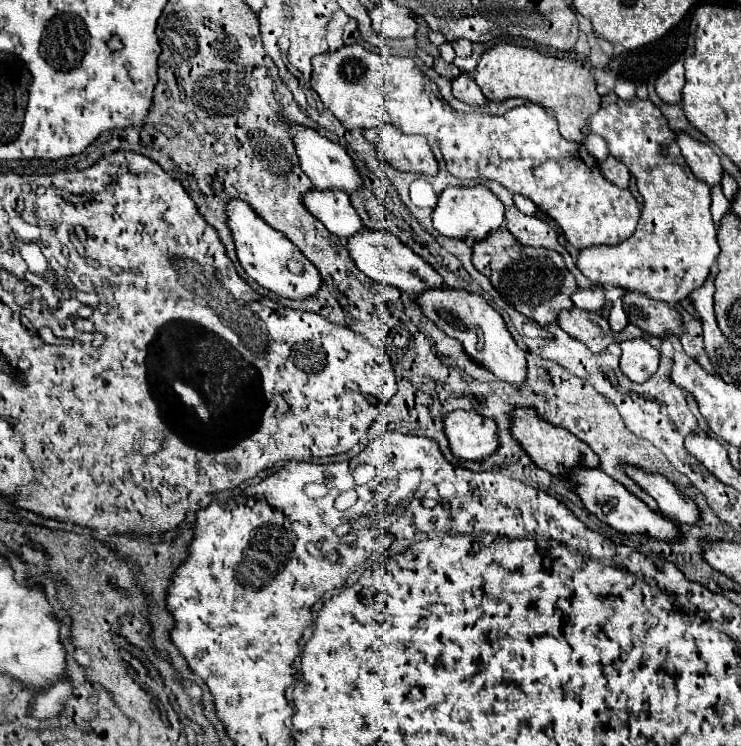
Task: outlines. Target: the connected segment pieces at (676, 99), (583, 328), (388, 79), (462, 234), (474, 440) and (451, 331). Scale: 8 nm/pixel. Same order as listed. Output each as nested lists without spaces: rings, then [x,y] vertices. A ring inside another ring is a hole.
[[[675,62],[673,66],[669,66],[657,80],[655,80],[655,90],[659,94],[659,98],[667,104],[679,104],[681,102],[681,90],[685,84],[685,76],[683,76],[683,62]]]
[[[571,308],[569,312],[561,312],[559,314],[557,324],[569,336],[573,336],[579,342],[583,342],[593,354],[605,352],[609,344],[625,342],[625,340],[633,340],[633,338],[647,338],[649,344],[653,344],[655,348],[661,348],[661,340],[657,340],[655,336],[645,334],[643,330],[635,328],[633,324],[629,324],[621,332],[613,332],[609,328],[609,322],[599,312],[587,312],[587,310]]]
[[[361,44],[343,46],[337,52],[319,54],[313,58],[313,74],[311,88],[319,94],[321,102],[339,118],[345,128],[375,128],[383,124],[393,124],[405,134],[423,134],[431,136],[437,142],[443,142],[443,158],[447,170],[455,178],[463,180],[497,180],[513,194],[523,194],[535,202],[539,210],[549,214],[555,222],[559,222],[567,240],[583,250],[595,244],[619,244],[635,232],[639,220],[637,200],[629,190],[623,190],[609,182],[597,164],[597,160],[587,152],[583,144],[567,142],[559,130],[555,120],[545,114],[537,104],[517,106],[507,110],[505,114],[493,116],[483,110],[459,114],[453,110],[445,98],[439,94],[437,84],[427,78],[411,58],[399,56],[381,56],[377,52],[365,50]]]
[[[447,186],[437,200],[433,210],[433,228],[449,238],[465,238],[465,240],[483,240],[489,232],[497,230],[503,222],[503,204],[501,200],[485,186]]]
[[[455,410],[445,416],[445,434],[461,460],[485,460],[499,448],[497,424],[477,412]]]
[[[447,288],[447,290],[427,290],[417,298],[417,302],[429,320],[433,320],[447,336],[457,338],[463,344],[465,352],[481,366],[489,368],[489,372],[493,372],[497,380],[505,380],[515,388],[525,386],[527,382],[525,352],[511,338],[501,314],[493,310],[481,296]]]

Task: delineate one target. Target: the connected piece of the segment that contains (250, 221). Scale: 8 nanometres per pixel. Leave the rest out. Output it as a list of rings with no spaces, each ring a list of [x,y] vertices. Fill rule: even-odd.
[[[231,200],[227,206],[227,222],[233,232],[233,240],[237,246],[237,258],[245,272],[263,288],[291,300],[307,300],[319,294],[321,290],[321,274],[317,268],[305,260],[301,250],[293,246],[291,240],[287,240],[281,232],[269,228],[249,204],[241,200]],[[305,268],[305,270],[303,270]],[[303,271],[303,274],[301,274]],[[294,273],[294,274],[293,274]]]

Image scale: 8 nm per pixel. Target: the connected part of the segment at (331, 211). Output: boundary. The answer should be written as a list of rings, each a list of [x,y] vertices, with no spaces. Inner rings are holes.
[[[311,190],[303,196],[305,208],[323,222],[323,226],[341,240],[365,230],[359,214],[353,210],[345,192],[321,192]]]

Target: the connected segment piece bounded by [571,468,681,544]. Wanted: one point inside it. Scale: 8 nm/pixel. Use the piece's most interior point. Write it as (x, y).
(610, 502)

